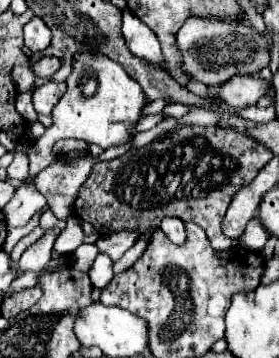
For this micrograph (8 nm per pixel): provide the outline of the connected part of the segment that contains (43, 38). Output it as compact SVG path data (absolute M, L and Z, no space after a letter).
M34 17L30 23L24 25L24 45L32 51L44 51L50 45L50 29L46 27L46 23L42 23L42 19Z

